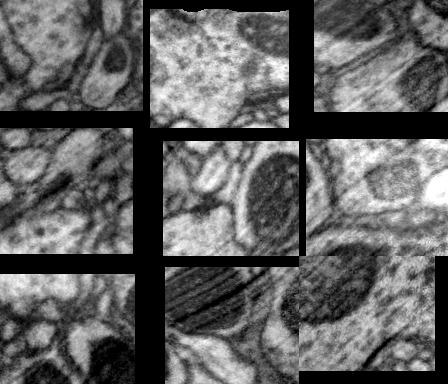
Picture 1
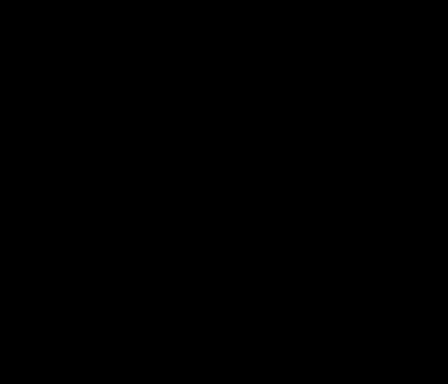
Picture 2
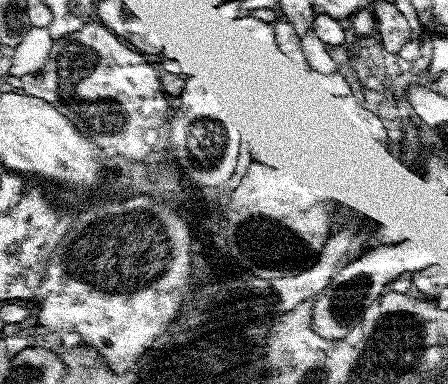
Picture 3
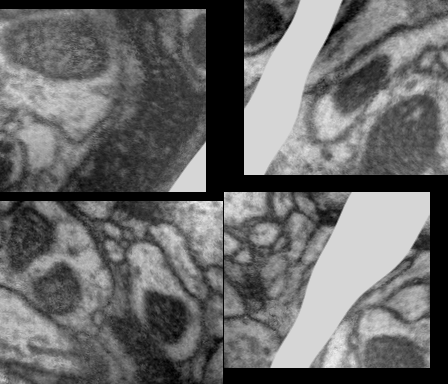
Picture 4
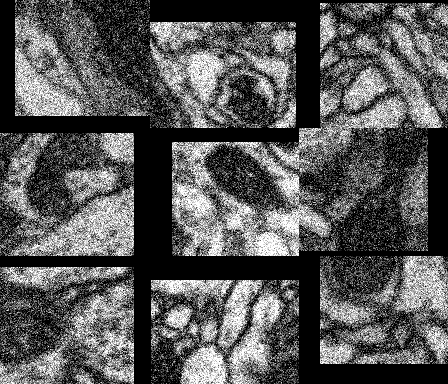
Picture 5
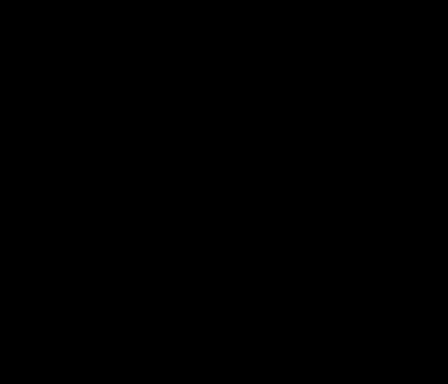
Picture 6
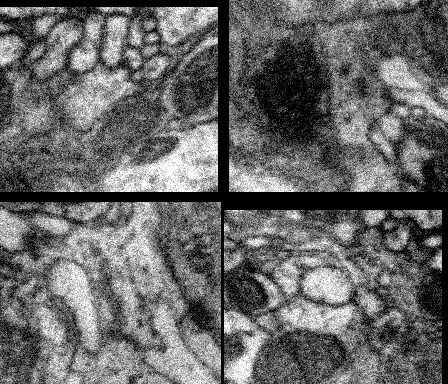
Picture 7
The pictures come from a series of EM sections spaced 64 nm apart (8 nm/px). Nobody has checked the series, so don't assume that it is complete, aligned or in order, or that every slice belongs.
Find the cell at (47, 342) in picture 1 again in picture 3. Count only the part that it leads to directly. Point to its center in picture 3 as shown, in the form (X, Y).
(404, 281)

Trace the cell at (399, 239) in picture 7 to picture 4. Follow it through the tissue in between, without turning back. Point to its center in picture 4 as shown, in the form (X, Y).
(281, 200)

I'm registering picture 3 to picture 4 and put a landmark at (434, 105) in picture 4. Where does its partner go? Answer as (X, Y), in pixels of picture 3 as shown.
(420, 319)

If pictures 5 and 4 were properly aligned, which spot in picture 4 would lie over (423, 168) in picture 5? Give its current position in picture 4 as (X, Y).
(115, 28)

